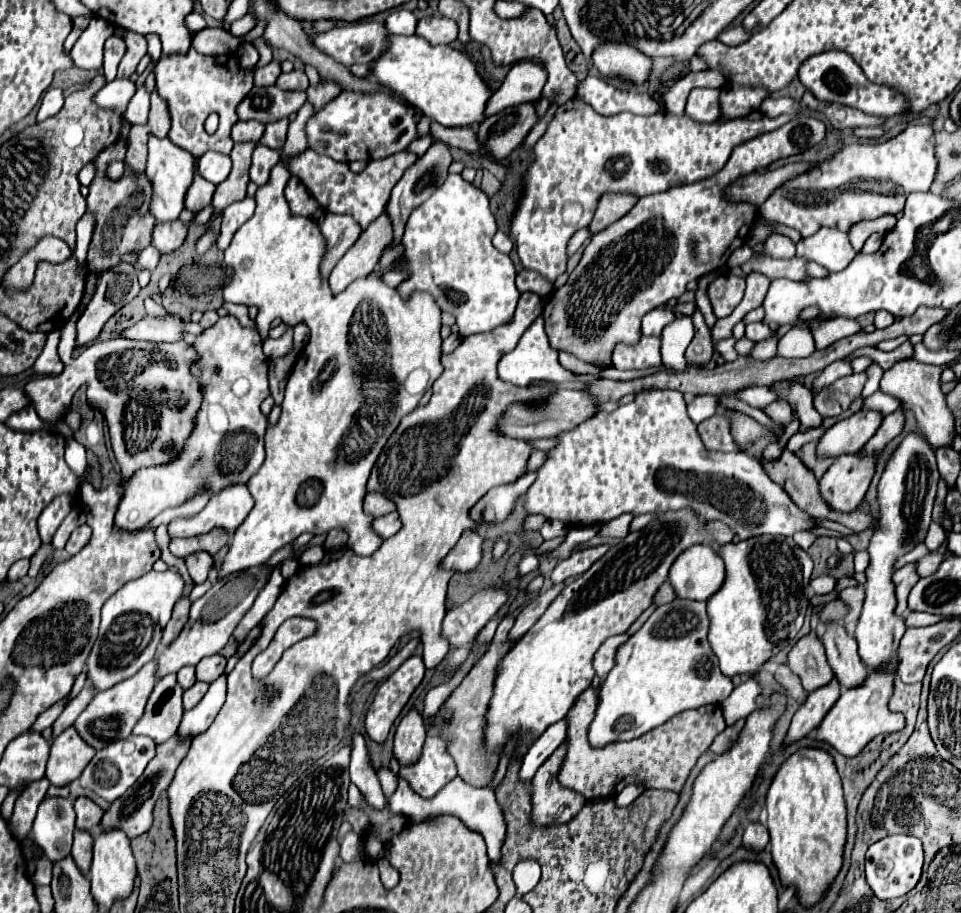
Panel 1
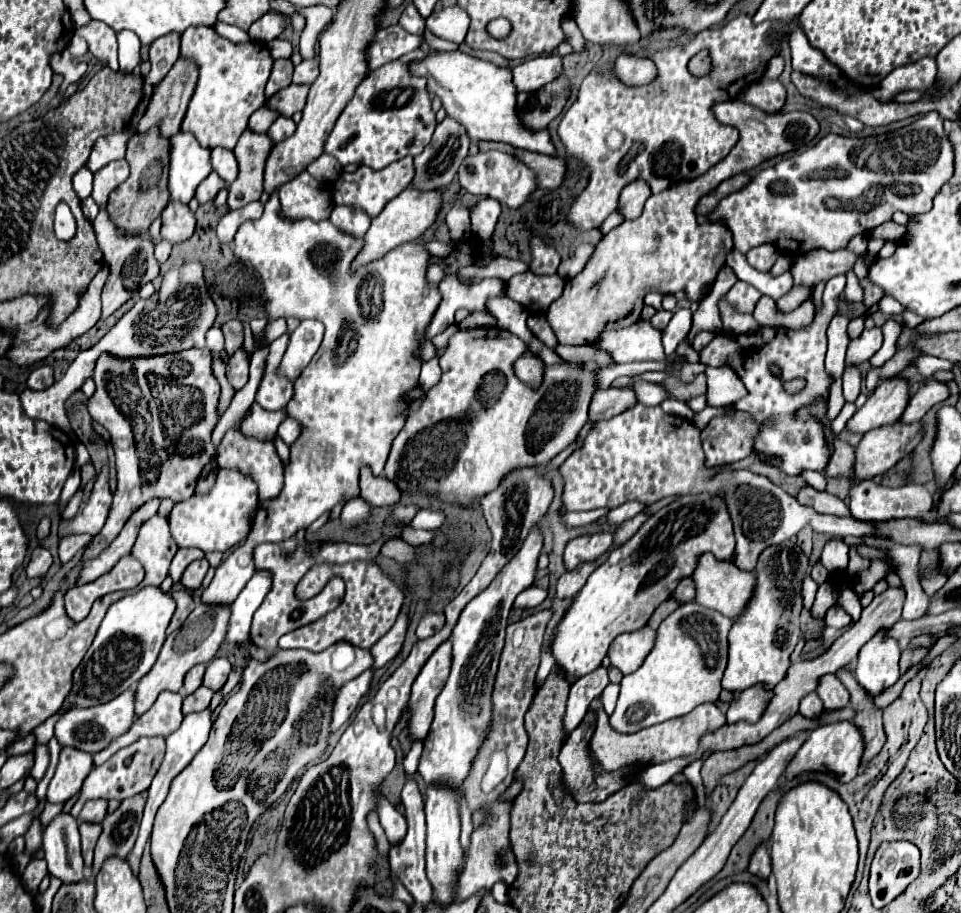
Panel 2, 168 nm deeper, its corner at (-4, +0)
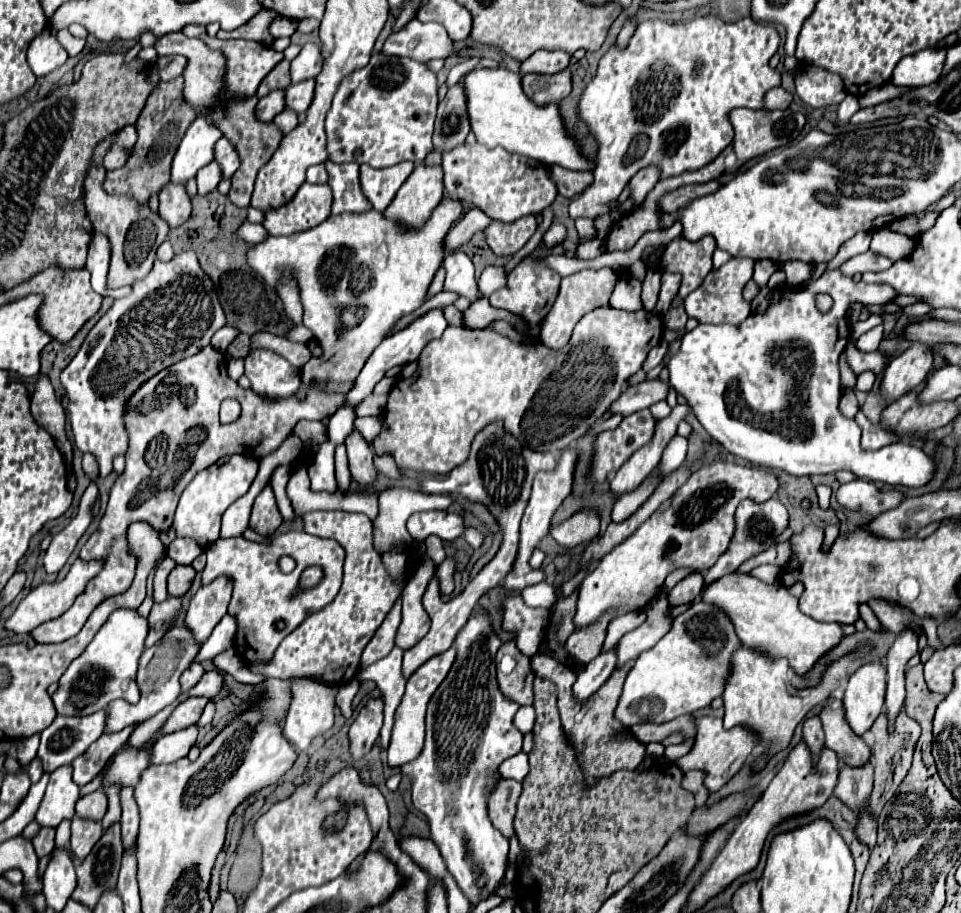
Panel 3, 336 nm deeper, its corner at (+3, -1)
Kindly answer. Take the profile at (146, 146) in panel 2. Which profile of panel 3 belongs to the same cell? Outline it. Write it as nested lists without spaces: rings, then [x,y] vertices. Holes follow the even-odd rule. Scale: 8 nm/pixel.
[[[178,77],[168,83],[160,83],[148,97],[138,121],[138,141],[128,153],[128,161],[124,167],[116,171],[108,171],[104,189],[110,195],[128,195],[134,197],[140,205],[148,203],[148,199],[156,193],[160,193],[160,187],[166,187],[170,183],[170,163],[172,157],[180,145],[180,139],[184,137],[188,125],[196,119],[196,111],[184,103],[182,95],[182,83],[184,79]]]

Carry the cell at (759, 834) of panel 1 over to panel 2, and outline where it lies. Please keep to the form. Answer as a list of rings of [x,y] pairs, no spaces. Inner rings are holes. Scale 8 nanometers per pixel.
[[[759,846],[757,852],[753,854],[751,858],[751,864],[747,868],[751,874],[755,874],[757,878],[761,880],[769,880],[769,874],[771,874],[771,860],[769,860],[769,854],[767,854],[767,846]]]

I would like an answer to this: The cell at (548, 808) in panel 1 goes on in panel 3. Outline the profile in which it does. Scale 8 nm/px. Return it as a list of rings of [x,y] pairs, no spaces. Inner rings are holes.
[[[632,663],[616,669],[610,675],[610,679],[590,699],[582,701],[582,703],[574,701],[572,693],[558,693],[558,709],[560,709],[560,717],[562,717],[562,727],[568,735],[570,747],[576,753],[576,761],[582,771],[582,787],[584,789],[590,789],[596,781],[610,777],[614,771],[636,769],[644,759],[644,745],[640,741],[630,739],[630,741],[620,743],[614,739],[614,733],[624,729],[614,719],[614,709],[616,709],[616,703],[618,703],[618,697],[622,691],[622,683],[624,683],[630,667],[632,667]],[[586,749],[588,749],[588,755],[586,755]]]

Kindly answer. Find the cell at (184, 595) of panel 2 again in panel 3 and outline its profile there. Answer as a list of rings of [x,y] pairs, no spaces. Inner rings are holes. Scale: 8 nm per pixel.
[[[168,597],[162,603],[154,603],[148,619],[150,619],[150,633],[146,637],[146,647],[156,645],[164,633],[170,629],[170,621],[174,621],[174,625],[182,625],[184,621],[184,605],[180,597]]]

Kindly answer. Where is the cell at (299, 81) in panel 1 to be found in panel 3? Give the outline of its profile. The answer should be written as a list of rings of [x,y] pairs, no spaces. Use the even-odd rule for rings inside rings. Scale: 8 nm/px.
[[[308,43],[302,47],[300,55],[292,61],[290,65],[290,75],[292,75],[292,83],[300,83],[306,79],[312,79],[320,73],[322,69],[322,55],[320,55],[320,47],[314,43]]]

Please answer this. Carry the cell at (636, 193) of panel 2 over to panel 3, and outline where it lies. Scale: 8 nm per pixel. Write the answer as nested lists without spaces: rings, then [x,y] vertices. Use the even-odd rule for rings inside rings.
[[[646,167],[646,169],[642,169],[640,173],[636,173],[630,179],[630,183],[628,183],[628,187],[630,187],[630,199],[634,203],[642,203],[644,197],[654,189],[654,185],[658,183],[658,173],[660,171],[656,167]]]

